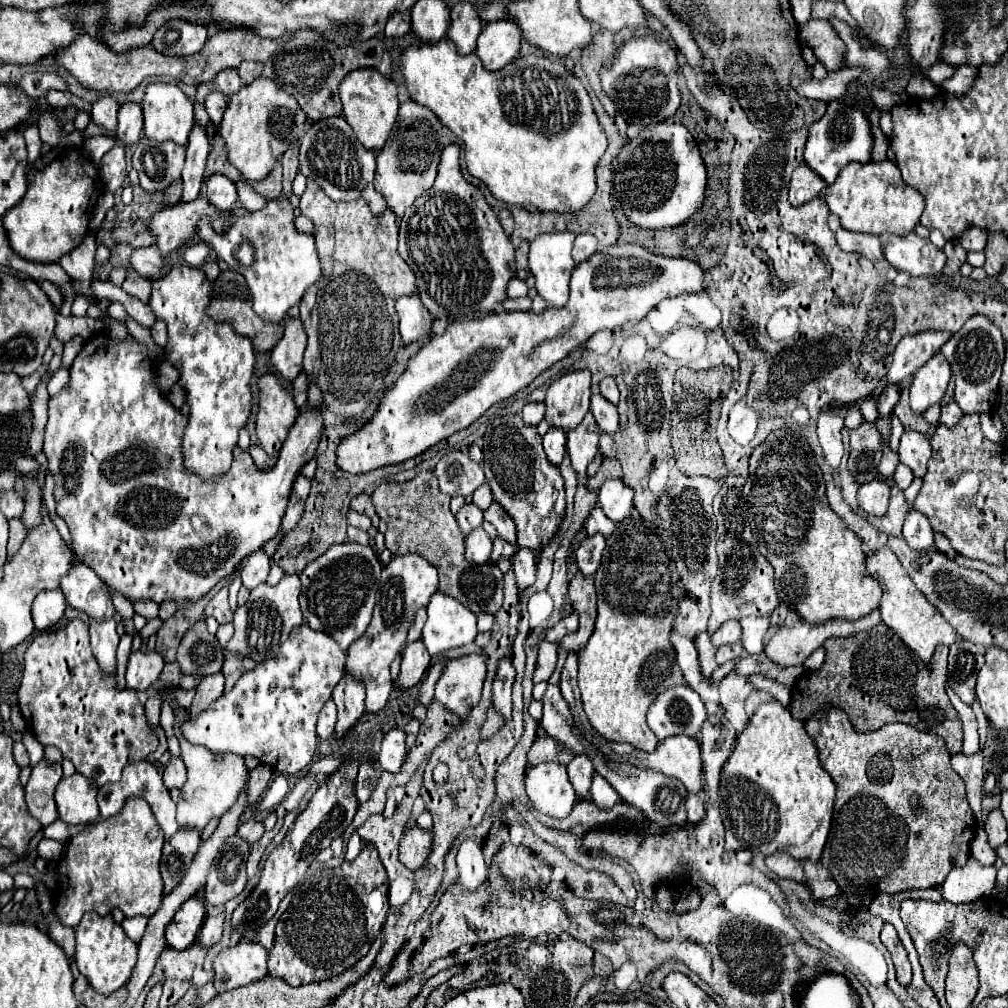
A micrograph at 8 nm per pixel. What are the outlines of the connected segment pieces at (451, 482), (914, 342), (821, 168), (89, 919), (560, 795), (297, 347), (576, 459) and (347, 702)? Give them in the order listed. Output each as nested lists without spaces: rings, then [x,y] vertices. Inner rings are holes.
[[[460,450],[442,456],[434,472],[440,480],[440,490],[448,496],[470,496],[484,482],[482,464],[474,462],[468,454]]]
[[[918,332],[916,336],[904,336],[894,352],[894,362],[888,370],[888,382],[902,382],[916,374],[922,364],[932,358],[942,344],[950,340],[950,332]]]
[[[834,100],[828,104],[826,114],[810,126],[808,142],[804,148],[804,162],[818,176],[822,176],[822,180],[826,180],[826,184],[832,184],[846,164],[868,162],[870,160],[870,148],[872,148],[872,134],[870,134],[870,122],[864,116],[864,112]]]
[[[88,912],[88,914],[84,914],[82,922],[76,928],[74,960],[76,960],[80,974],[88,978],[88,982],[92,984],[92,988],[98,994],[108,996],[130,980],[132,968],[136,964],[136,952],[138,952],[136,942],[126,936],[126,932],[120,928],[120,924],[114,922],[114,918],[110,914],[100,916],[96,912]]]
[[[544,762],[528,768],[526,792],[532,808],[540,814],[564,818],[576,802],[574,788],[568,780],[566,766],[560,762]]]
[[[288,318],[282,340],[272,350],[272,364],[284,380],[294,380],[302,370],[306,332],[300,318]]]
[[[588,412],[588,416],[584,416],[584,420],[572,432],[566,432],[566,450],[572,460],[572,468],[580,478],[586,476],[586,466],[598,452],[598,436],[600,428],[592,412]]]
[[[344,676],[340,684],[334,688],[332,700],[338,706],[336,736],[338,740],[342,740],[364,714],[364,684],[358,684],[350,676]]]

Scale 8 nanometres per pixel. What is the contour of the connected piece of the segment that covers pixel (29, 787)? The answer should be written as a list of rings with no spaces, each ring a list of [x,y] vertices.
[[[40,760],[30,774],[30,780],[24,788],[28,812],[42,822],[42,826],[58,820],[58,810],[54,802],[54,790],[62,780],[62,764]]]

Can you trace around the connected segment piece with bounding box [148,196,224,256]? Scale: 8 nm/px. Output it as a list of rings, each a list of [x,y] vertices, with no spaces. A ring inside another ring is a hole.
[[[198,196],[184,204],[184,200],[176,202],[172,208],[164,208],[150,218],[150,232],[156,236],[156,246],[166,256],[174,250],[180,250],[188,242],[192,242],[198,234],[200,218],[208,216],[210,226],[216,234],[224,232],[224,216],[216,210],[206,198]]]

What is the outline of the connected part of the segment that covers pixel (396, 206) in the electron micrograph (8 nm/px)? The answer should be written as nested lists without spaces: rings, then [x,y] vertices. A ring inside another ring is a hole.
[[[408,100],[406,104],[400,104],[400,114],[390,132],[390,138],[382,148],[382,152],[378,152],[378,158],[376,158],[378,168],[376,168],[376,180],[374,180],[376,190],[384,196],[388,208],[396,216],[402,216],[406,208],[410,208],[422,192],[432,188],[442,150],[444,150],[444,132],[434,112],[412,100]]]

